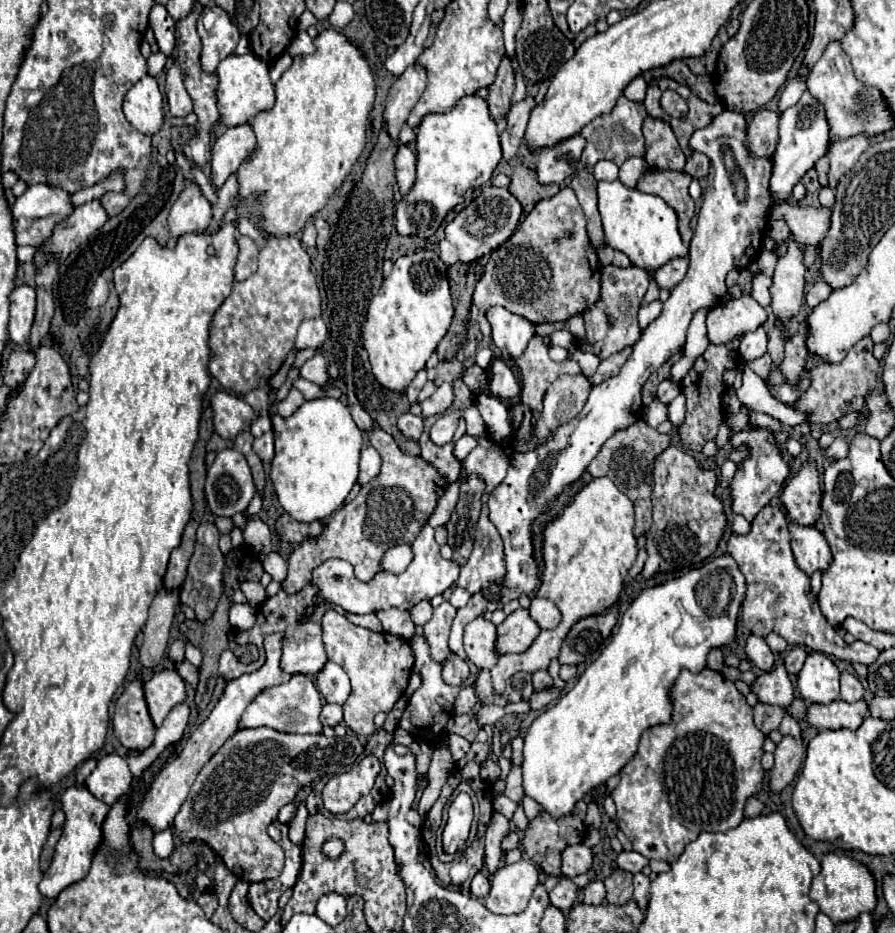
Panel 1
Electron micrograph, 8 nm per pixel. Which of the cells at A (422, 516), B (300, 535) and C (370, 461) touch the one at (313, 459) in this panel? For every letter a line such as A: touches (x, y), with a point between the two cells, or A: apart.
A: touches (334, 512)
B: touches (296, 519)
C: touches (359, 463)

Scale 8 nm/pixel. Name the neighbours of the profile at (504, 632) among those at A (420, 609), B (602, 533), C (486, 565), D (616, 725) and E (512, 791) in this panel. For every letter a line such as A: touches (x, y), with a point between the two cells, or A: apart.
A: apart
B: touches (523, 651)
C: apart
D: apart
E: apart

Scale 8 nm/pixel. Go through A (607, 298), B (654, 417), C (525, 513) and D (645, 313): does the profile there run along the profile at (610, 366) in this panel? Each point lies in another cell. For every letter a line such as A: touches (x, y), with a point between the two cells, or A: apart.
A: touches (616, 352)
B: apart
C: touches (615, 373)
D: apart

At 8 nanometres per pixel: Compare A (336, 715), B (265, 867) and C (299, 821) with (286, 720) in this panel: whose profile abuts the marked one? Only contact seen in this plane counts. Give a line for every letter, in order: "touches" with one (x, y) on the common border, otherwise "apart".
A: touches (320, 714)
B: touches (280, 731)
C: apart

